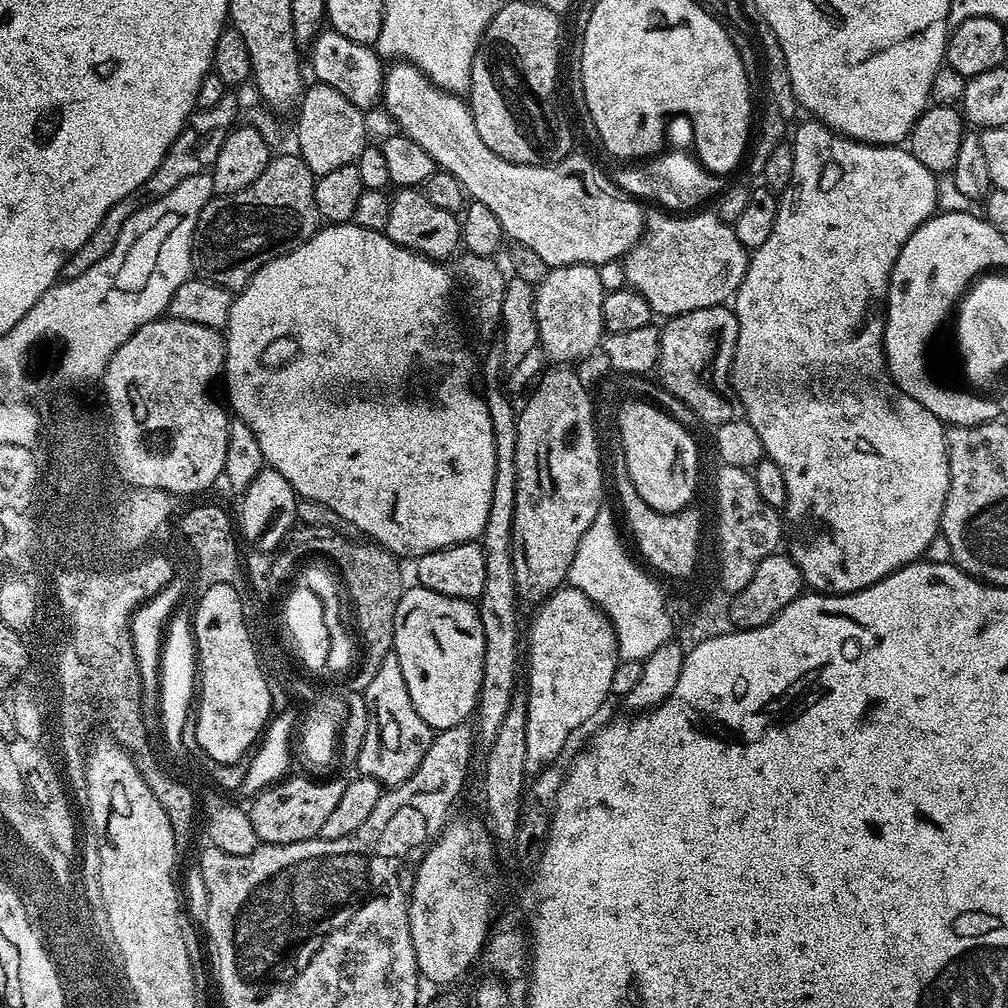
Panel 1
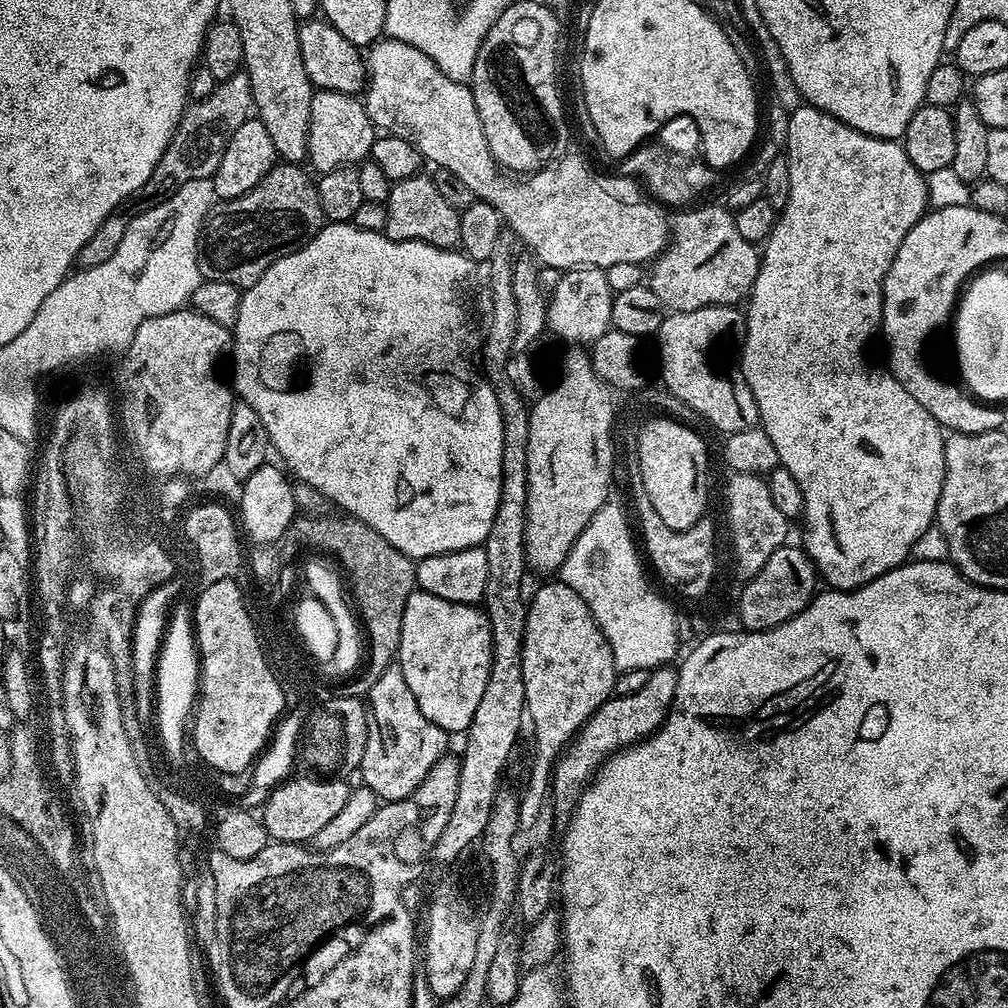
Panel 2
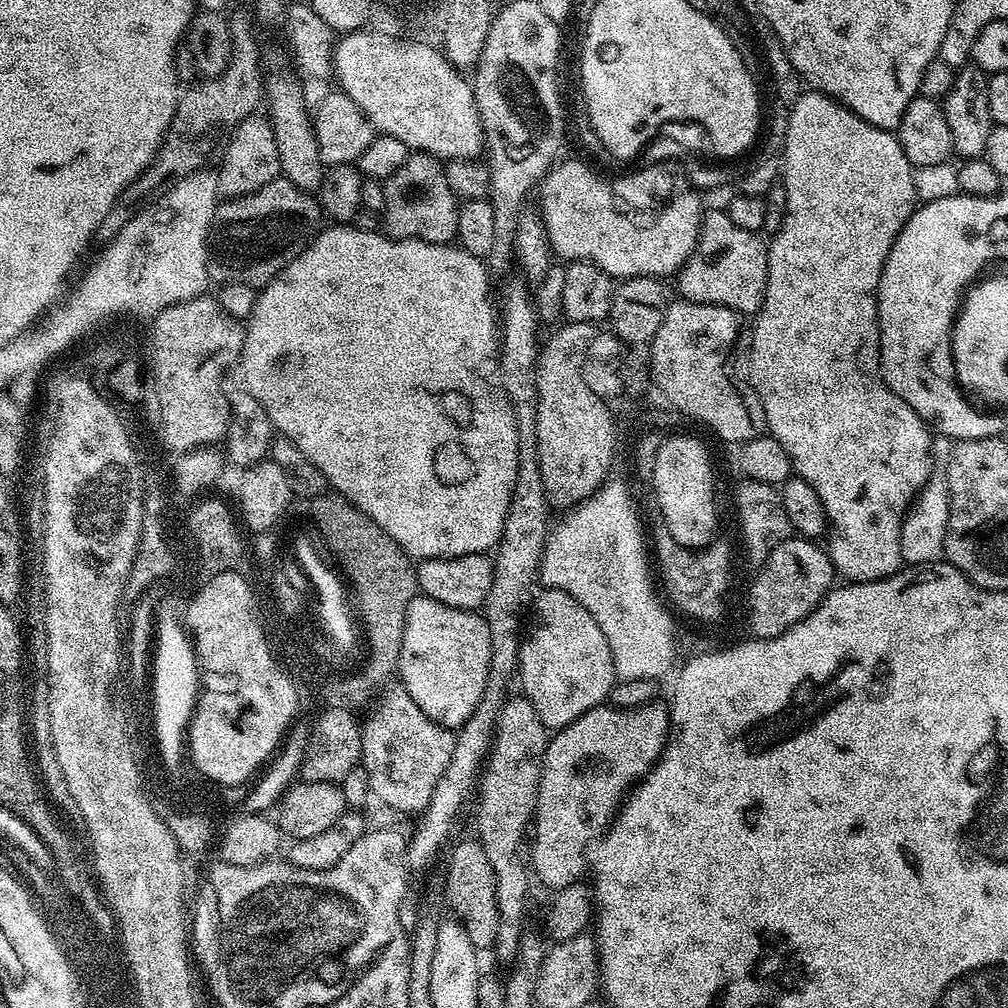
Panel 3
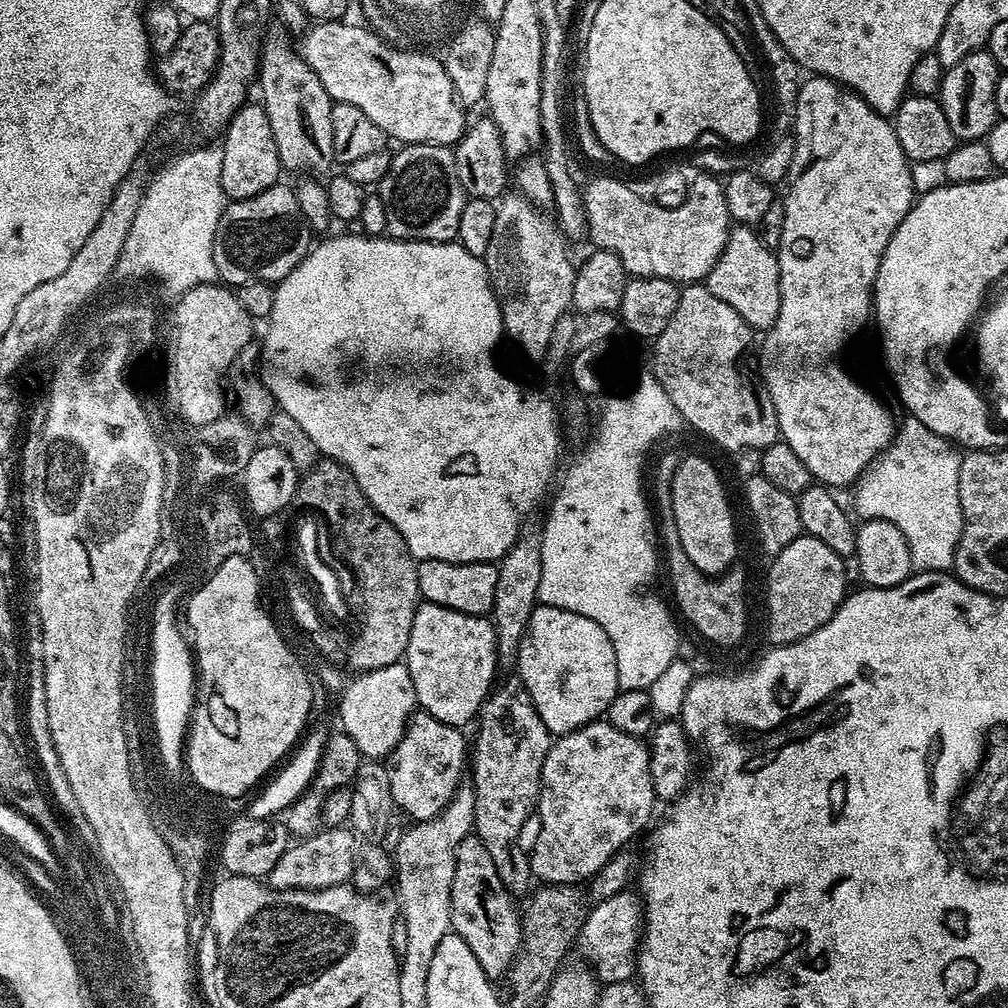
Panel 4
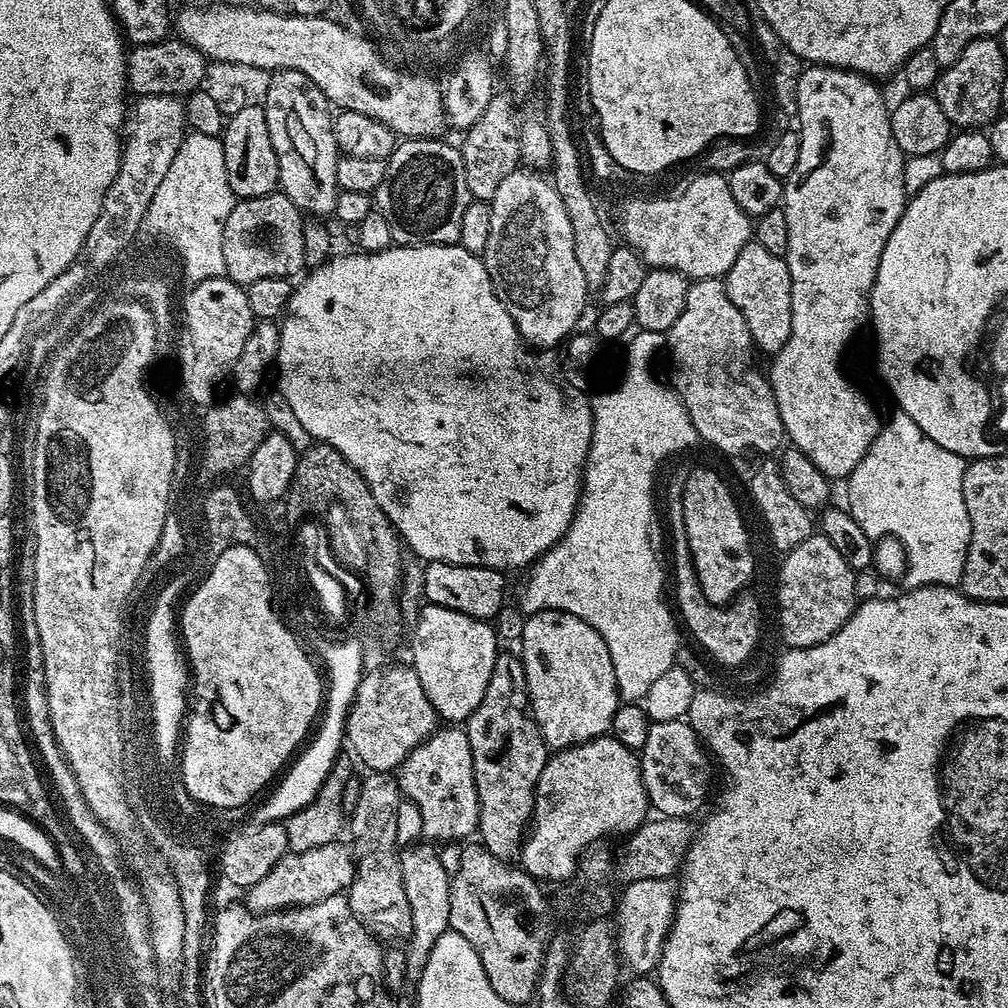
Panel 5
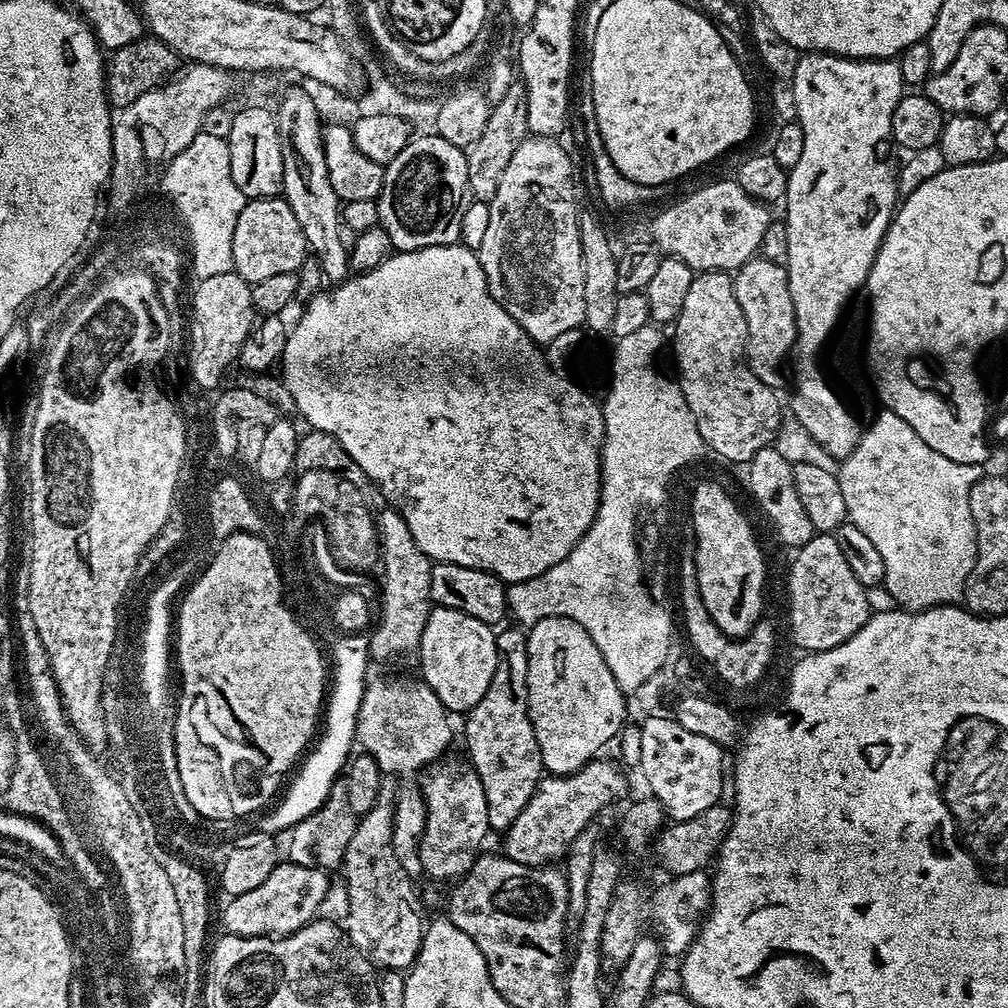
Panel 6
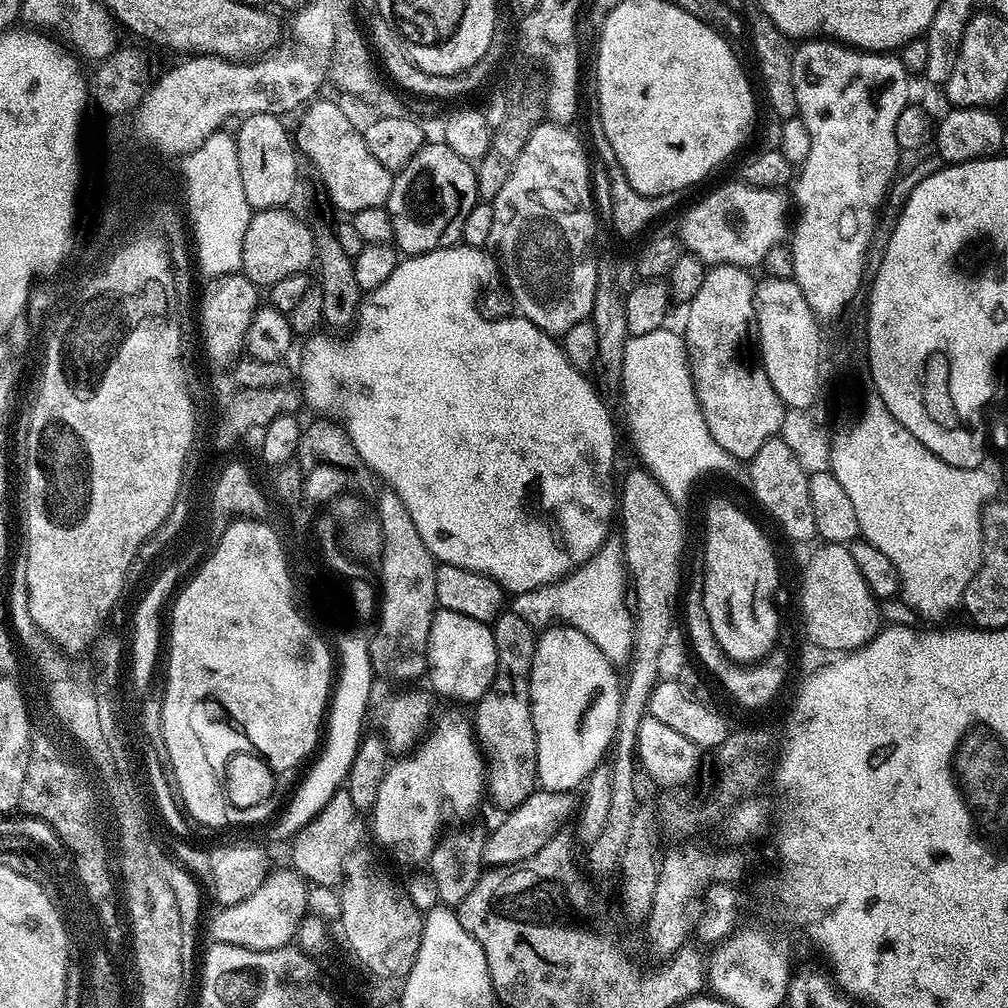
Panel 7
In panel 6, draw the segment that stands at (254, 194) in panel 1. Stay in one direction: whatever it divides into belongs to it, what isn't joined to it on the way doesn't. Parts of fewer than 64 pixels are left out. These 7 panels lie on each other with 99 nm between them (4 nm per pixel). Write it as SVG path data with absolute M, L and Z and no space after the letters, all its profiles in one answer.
M280 196L248 200L234 226L232 271L248 284L257 284L277 274L299 273L302 262L310 254L306 234L294 218L294 210Z

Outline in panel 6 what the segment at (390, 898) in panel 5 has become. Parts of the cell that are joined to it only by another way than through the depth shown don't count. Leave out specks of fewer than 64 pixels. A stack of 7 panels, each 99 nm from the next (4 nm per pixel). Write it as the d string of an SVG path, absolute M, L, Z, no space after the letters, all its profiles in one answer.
M384 778L380 781L375 801L371 808L356 821L354 838L346 846L342 873L348 883L348 924L346 935L352 945L361 952L377 969L404 968L411 969L424 943L426 920L420 917L420 896L416 893L417 885L407 876L398 859L395 858L392 845L393 801L396 799L396 781Z

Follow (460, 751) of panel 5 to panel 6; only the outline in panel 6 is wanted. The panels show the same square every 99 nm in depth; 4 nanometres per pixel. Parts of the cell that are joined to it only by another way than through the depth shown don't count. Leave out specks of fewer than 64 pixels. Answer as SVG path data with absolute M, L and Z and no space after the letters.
M433 763L420 780L428 817L424 836L420 840L419 853L425 877L433 876L436 880L452 882L468 873L481 851L480 843L483 842L484 835L489 835L490 829L486 794L482 790L478 774L471 770L463 772L456 764L442 763Z

